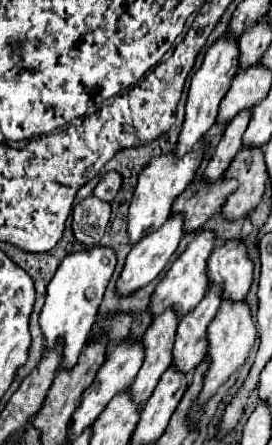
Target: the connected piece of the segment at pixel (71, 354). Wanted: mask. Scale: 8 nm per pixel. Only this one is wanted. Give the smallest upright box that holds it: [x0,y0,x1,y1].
[40,247,116,369]

